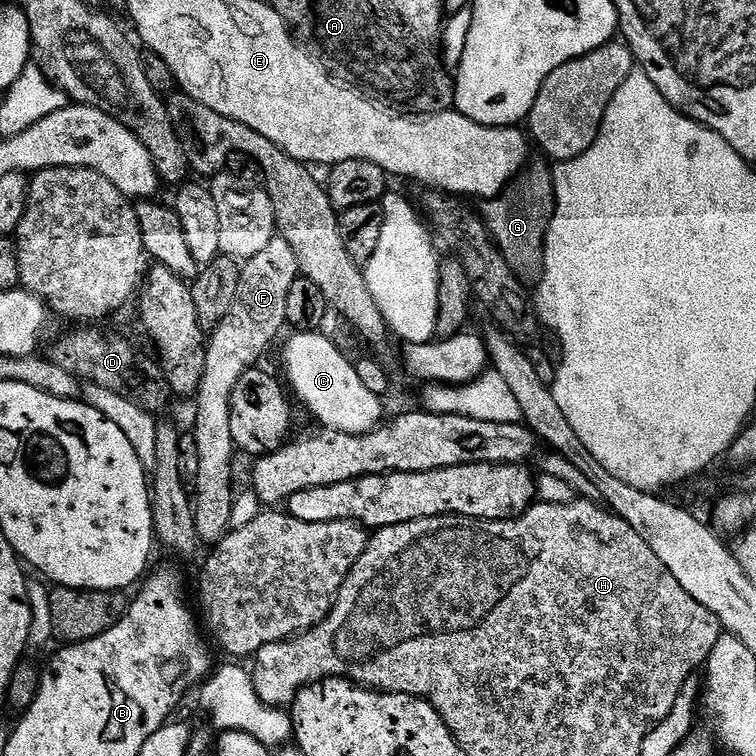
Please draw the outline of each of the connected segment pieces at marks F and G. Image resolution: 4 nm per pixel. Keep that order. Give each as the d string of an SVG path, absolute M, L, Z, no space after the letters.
M279 234L269 242L269 244L259 254L254 254L254 258L243 261L240 269L240 281L238 282L238 294L234 302L230 314L220 325L211 329L210 335L207 337L207 348L205 349L205 370L204 376L201 378L200 388L197 389L194 395L194 402L196 402L196 488L194 484L194 507L196 509L196 529L200 535L201 541L205 545L215 546L228 535L232 528L232 507L236 502L238 495L237 489L232 489L232 463L238 457L238 449L234 442L234 434L230 430L230 420L232 418L232 395L234 388L238 386L238 380L242 378L242 374L246 374L251 368L257 367L261 363L260 359L268 352L268 347L276 340L276 335L279 334L283 328L288 324L287 320L287 303L289 301L290 288L294 286L294 282L301 277L300 263L298 262L298 254L294 252L294 246L290 246L290 242L286 242L286 238L282 238Z
M529 163L524 171L499 196L494 196L483 201L484 208L482 207L482 215L484 217L484 224L490 230L494 243L500 247L500 253L504 255L508 265L517 274L532 272L535 268L537 271L544 263L546 234L552 221L552 215L556 213L556 187L552 181L554 172L547 163L544 164Z

